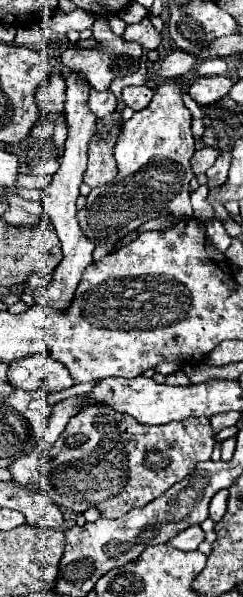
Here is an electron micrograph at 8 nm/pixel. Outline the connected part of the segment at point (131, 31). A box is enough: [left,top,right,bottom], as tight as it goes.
[123,16,161,50]

